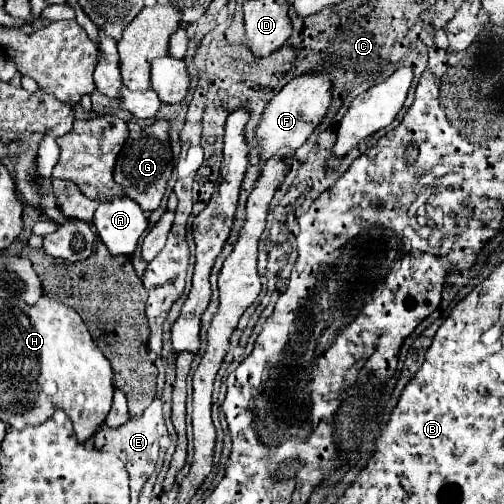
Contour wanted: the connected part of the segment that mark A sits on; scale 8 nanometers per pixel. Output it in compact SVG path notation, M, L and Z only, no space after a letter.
M127 196L103 200L95 210L93 224L101 242L113 256L131 256L147 228L147 216Z

